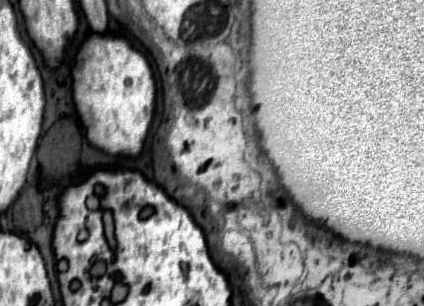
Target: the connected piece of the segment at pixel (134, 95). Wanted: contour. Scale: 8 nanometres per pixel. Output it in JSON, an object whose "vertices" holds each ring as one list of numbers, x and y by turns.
{"vertices":[[89,34,71,64,73,100,87,140,107,154,137,156,155,110,155,80,147,58,123,36]]}

